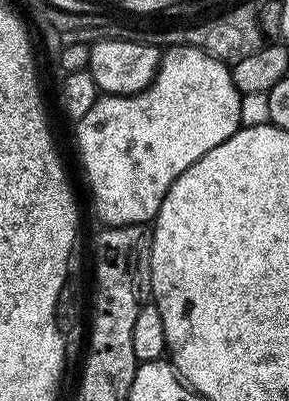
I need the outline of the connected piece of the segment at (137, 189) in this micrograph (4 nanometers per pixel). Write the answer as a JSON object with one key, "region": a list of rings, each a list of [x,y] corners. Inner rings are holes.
{"region":[[[185,46],[169,47],[162,52],[162,59],[155,79],[146,90],[139,94],[100,94],[93,109],[89,109],[89,113],[85,113],[85,117],[78,119],[77,127],[79,127],[79,155],[83,158],[83,171],[87,174],[87,183],[91,186],[92,197],[95,198],[95,211],[104,219],[104,224],[107,227],[133,227],[150,224],[161,209],[161,201],[165,201],[165,197],[177,181],[177,177],[181,177],[185,173],[185,169],[189,169],[189,165],[201,161],[201,157],[205,157],[205,153],[209,153],[209,149],[217,149],[217,145],[229,141],[229,137],[233,137],[233,133],[239,130],[242,99],[243,96],[240,95],[237,85],[233,81],[231,67],[228,64],[224,63],[222,59],[213,57],[208,51],[202,51],[200,47]]]}

